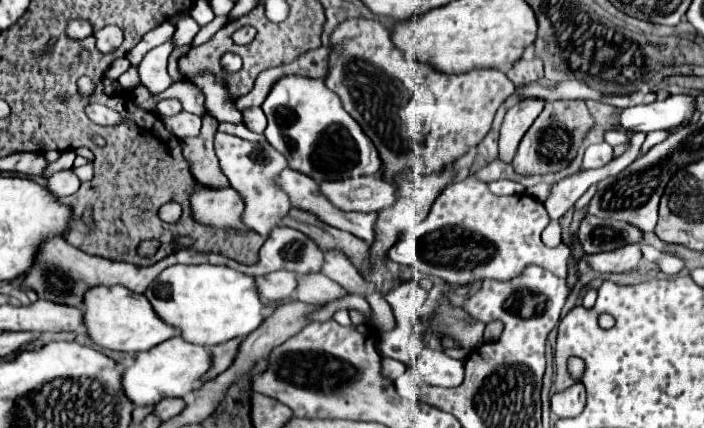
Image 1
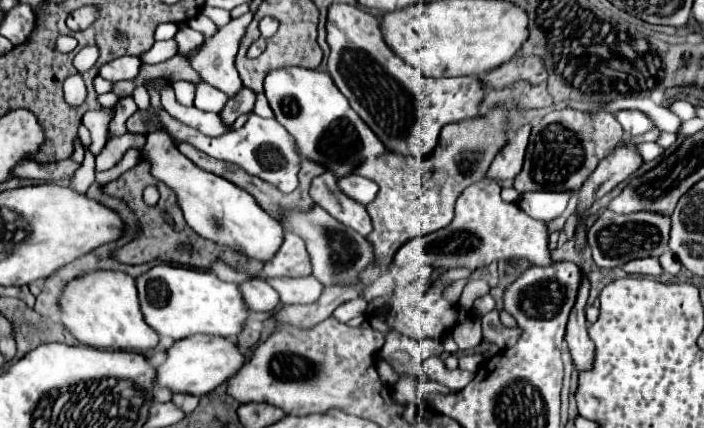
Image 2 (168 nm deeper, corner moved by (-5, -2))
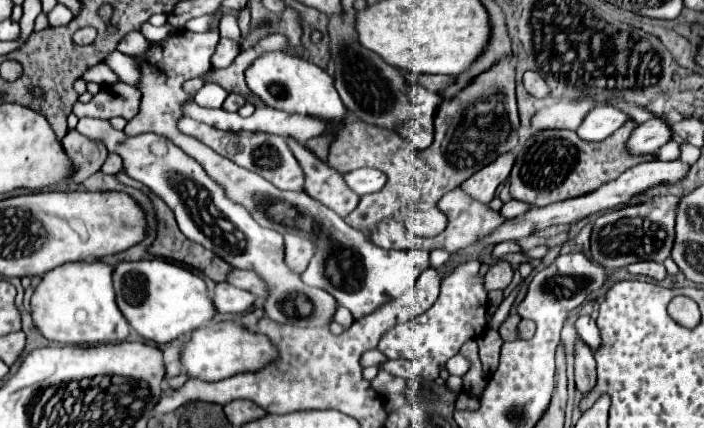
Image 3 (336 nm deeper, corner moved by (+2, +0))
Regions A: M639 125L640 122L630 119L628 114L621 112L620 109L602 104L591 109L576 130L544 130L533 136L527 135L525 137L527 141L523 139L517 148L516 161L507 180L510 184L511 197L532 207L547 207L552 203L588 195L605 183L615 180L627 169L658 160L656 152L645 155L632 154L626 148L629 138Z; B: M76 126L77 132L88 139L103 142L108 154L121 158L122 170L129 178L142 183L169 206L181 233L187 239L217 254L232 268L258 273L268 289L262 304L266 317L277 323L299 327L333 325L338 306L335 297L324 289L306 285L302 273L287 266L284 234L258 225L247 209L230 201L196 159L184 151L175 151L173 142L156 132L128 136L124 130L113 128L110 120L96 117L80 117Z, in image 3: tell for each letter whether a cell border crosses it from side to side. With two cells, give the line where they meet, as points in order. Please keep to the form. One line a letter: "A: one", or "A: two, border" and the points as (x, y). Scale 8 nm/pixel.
A: two, border (630, 119), (611, 134), (596, 142), (582, 140), (574, 132), (575, 130)
B: one

